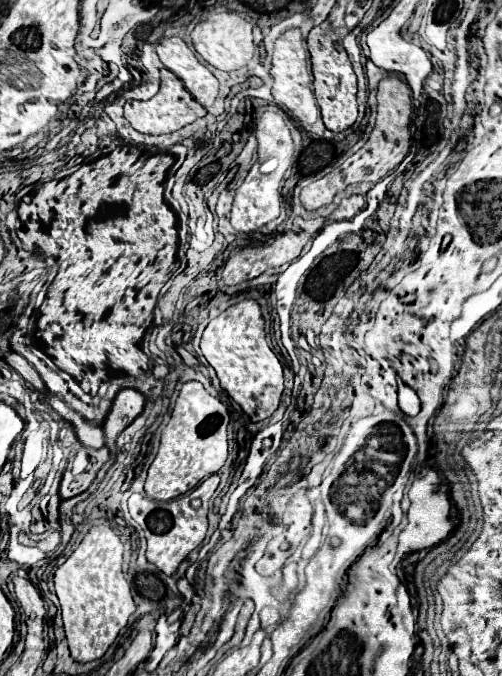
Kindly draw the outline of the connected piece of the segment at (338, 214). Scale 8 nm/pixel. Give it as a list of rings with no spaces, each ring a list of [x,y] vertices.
[[[350,195],[346,199],[342,199],[342,203],[330,213],[328,221],[342,221],[342,219],[352,219],[358,211],[362,211],[366,199],[364,195]]]

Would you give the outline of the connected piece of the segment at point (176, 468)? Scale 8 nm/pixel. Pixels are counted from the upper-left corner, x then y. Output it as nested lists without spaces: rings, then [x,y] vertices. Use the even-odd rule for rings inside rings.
[[[186,381],[176,399],[172,417],[160,435],[160,449],[146,477],[146,495],[156,501],[176,499],[194,489],[204,477],[216,473],[228,455],[228,423],[226,405],[212,397],[202,383]]]

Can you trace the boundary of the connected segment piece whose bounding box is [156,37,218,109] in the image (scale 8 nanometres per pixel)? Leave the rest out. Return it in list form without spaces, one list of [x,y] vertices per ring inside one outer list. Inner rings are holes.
[[[166,37],[156,45],[156,53],[162,63],[184,81],[190,95],[206,109],[218,95],[218,79],[212,71],[196,57],[196,53],[180,37]]]

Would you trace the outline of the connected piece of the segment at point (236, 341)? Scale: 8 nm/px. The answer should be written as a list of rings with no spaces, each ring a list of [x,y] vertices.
[[[254,299],[234,303],[216,319],[212,319],[202,333],[200,351],[214,367],[224,391],[242,407],[242,411],[252,421],[268,419],[276,411],[280,395],[284,391],[282,365],[264,339],[264,319],[260,305]]]

